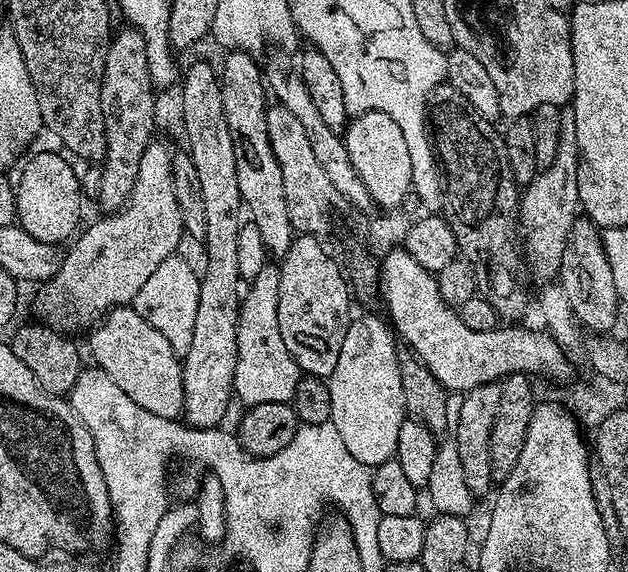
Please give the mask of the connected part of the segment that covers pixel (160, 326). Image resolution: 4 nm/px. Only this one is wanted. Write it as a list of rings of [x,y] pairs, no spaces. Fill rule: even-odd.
[[[175,255],[162,258],[159,265],[154,266],[152,275],[140,283],[140,291],[136,291],[135,298],[129,306],[129,312],[134,313],[137,319],[148,323],[157,335],[171,350],[181,350],[186,344],[190,328],[192,327],[192,313],[196,311],[196,287],[198,282],[195,274]]]

